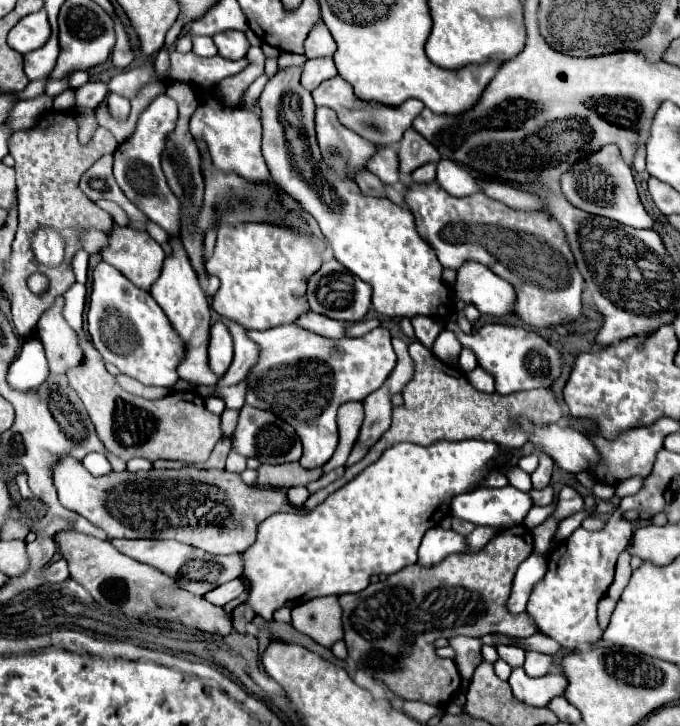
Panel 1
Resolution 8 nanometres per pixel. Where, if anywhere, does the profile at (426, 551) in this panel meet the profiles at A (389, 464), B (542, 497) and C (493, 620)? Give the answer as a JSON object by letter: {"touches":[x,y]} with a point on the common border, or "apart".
{"A":{"touches":[421,541]},"B":"apart","C":{"touches":[440,560]}}

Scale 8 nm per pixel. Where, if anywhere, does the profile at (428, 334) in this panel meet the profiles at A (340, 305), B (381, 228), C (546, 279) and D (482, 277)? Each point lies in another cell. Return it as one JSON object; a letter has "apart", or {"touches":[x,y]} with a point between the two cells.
{"A":"apart","B":{"touches":[428,317]},"C":"apart","D":"apart"}

